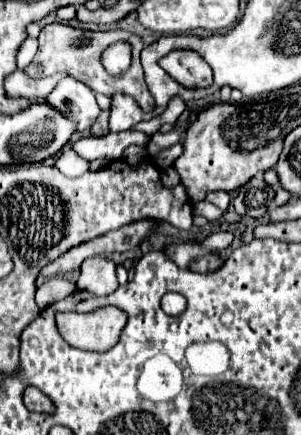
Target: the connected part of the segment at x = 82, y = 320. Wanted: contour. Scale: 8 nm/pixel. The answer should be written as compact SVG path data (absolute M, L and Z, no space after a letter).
M113 305L91 313L58 312L56 324L62 338L71 346L85 351L109 351L127 325L127 313Z

